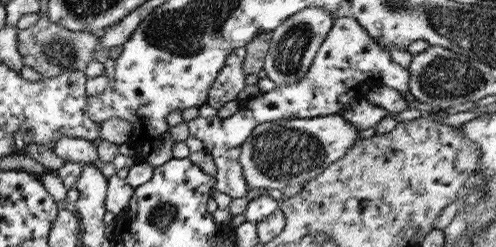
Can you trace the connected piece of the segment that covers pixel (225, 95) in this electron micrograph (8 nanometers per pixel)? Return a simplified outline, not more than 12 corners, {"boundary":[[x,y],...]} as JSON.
{"boundary":[[246,50],[226,58],[206,104],[220,108],[238,99],[247,83]]}

